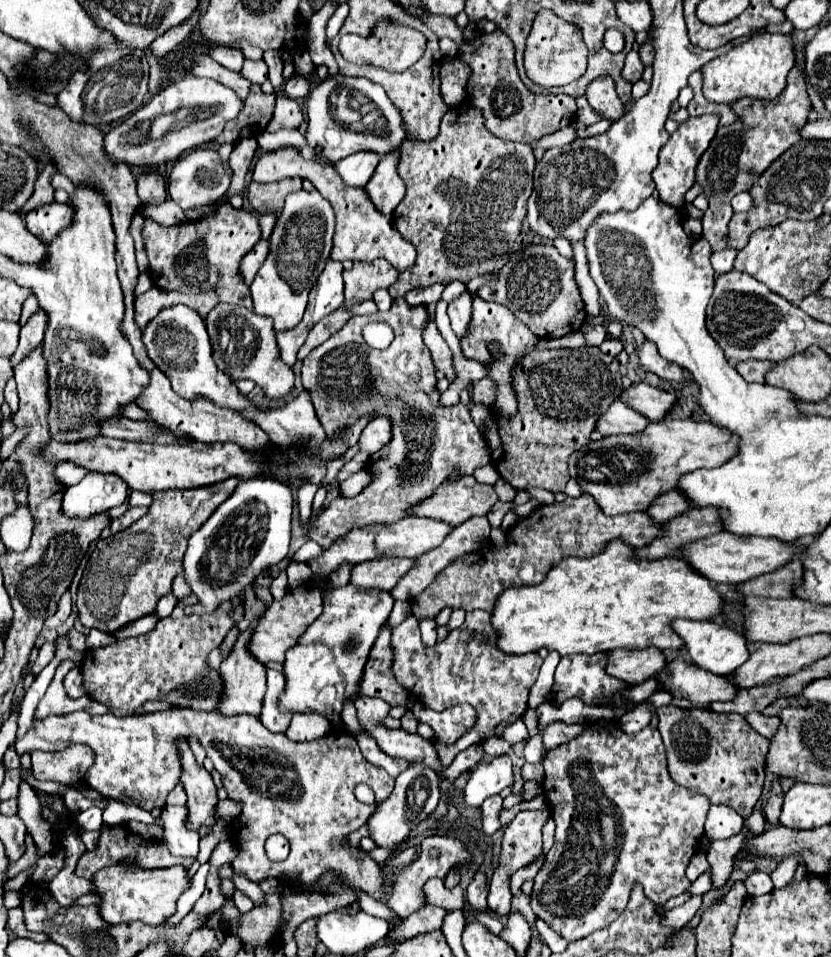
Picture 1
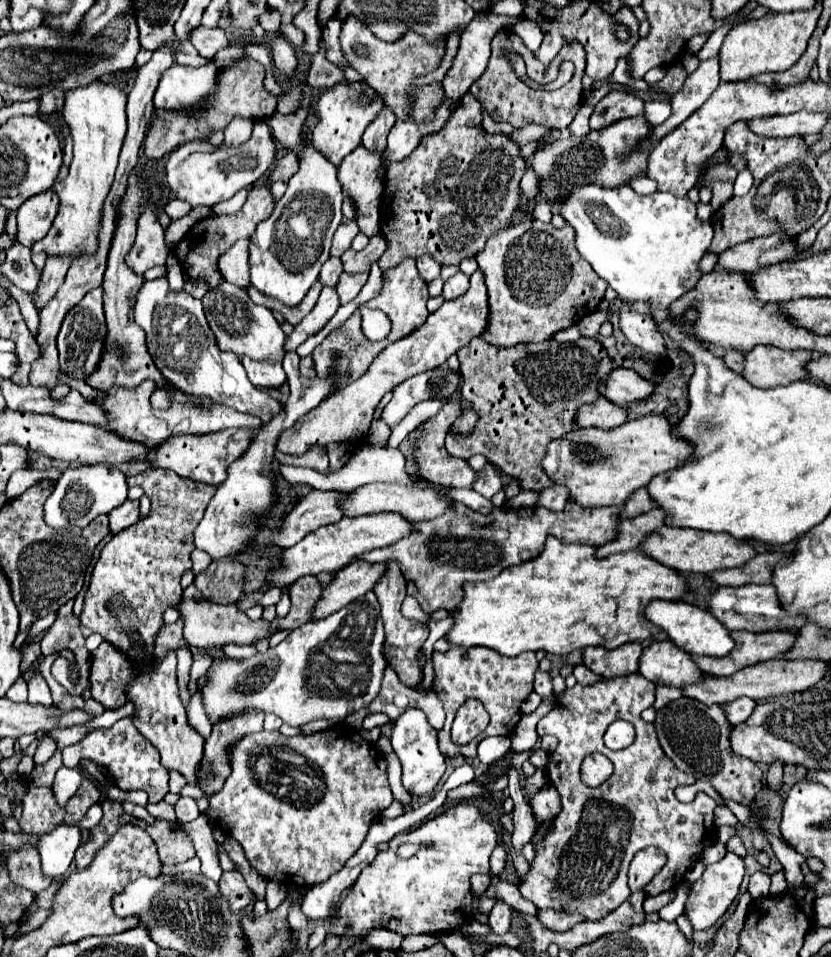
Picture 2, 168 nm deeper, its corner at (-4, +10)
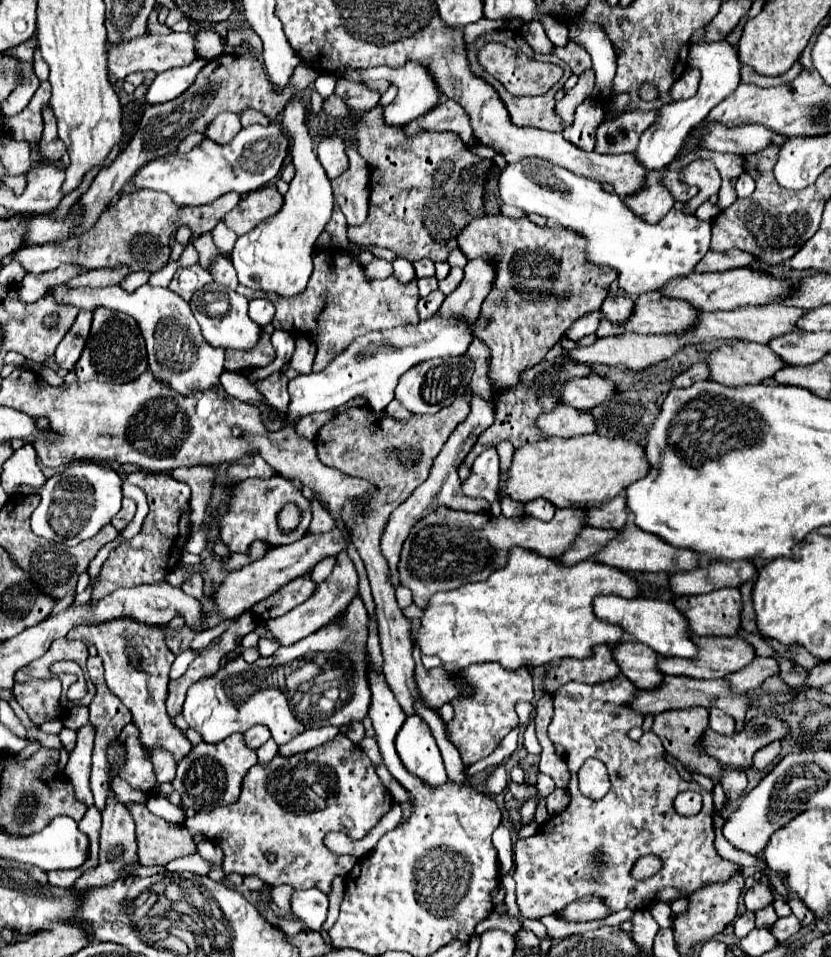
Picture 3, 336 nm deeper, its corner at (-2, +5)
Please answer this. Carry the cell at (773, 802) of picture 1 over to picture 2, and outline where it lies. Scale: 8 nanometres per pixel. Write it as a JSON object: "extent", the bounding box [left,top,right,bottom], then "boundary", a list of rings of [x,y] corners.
{"extent":[765,763,783,793],"boundary":[[[777,763],[777,765],[769,767],[769,773],[767,773],[767,785],[765,785],[765,789],[767,789],[767,791],[773,791],[773,793],[779,793],[781,783],[783,783],[781,779],[783,779],[783,765],[781,765],[781,763]]]}

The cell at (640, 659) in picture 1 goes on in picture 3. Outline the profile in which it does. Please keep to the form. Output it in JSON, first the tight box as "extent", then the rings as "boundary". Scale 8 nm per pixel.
{"extent":[543,644,619,694],"boundary":[[[601,644],[593,648],[593,654],[583,660],[563,658],[555,660],[547,666],[547,674],[543,680],[543,690],[555,694],[567,682],[585,682],[585,684],[599,684],[615,678],[619,668],[611,662],[611,648]]]}

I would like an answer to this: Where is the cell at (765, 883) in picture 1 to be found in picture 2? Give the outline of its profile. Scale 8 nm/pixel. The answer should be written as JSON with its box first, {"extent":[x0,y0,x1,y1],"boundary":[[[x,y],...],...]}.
{"extent":[749,871,771,899],"boundary":[[[755,871],[749,877],[749,893],[751,893],[753,899],[769,895],[769,887],[771,887],[771,879],[769,879],[769,875],[765,871]]]}

